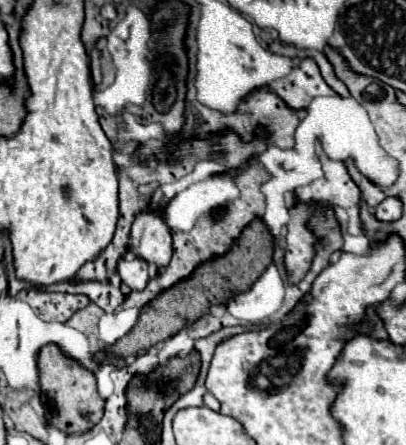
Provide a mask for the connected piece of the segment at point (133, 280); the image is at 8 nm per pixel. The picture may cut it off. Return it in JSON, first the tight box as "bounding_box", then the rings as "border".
{"bounding_box":[118,249,150,291],"border":[[[130,249],[118,261],[118,273],[128,289],[138,289],[138,291],[144,289],[146,281],[150,279],[148,263],[142,263],[142,259],[134,259],[134,253]]]}

